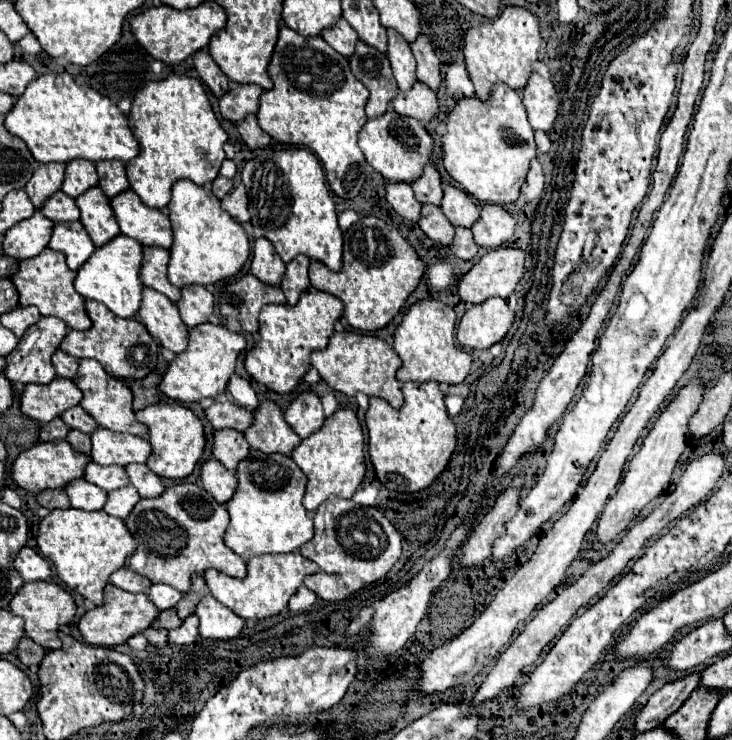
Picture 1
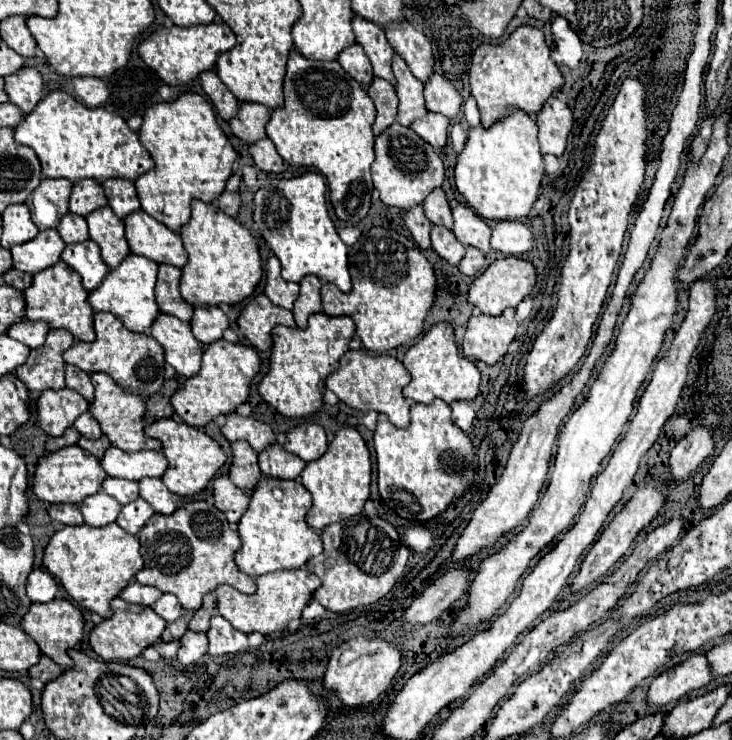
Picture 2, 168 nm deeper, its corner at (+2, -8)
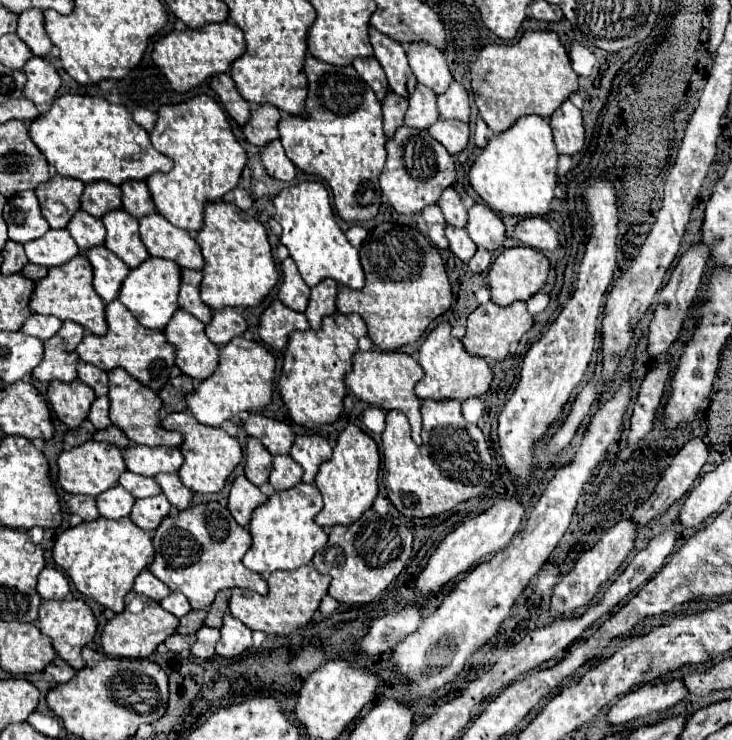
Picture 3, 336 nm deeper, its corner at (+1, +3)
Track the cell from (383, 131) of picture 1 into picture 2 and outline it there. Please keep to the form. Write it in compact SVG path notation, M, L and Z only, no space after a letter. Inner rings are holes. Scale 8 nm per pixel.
M394 122L386 132L382 132L382 134L376 138L374 150L376 150L376 160L374 160L374 164L372 164L372 180L374 180L374 188L380 192L380 200L382 200L386 206L396 206L396 208L400 208L400 210L410 210L410 208L422 204L424 198L426 198L434 188L440 188L442 182L444 182L444 178L446 178L446 176L444 176L444 172L446 172L444 162L442 162L442 158L434 152L434 148L432 148L428 142L424 142L414 130L398 124L398 122Z

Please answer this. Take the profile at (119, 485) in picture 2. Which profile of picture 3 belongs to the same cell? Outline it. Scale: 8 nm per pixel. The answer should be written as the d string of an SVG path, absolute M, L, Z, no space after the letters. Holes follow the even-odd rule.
M131 471L121 473L119 485L125 487L133 497L151 497L151 495L161 493L159 485L155 485L153 477L139 477L139 475L131 473Z

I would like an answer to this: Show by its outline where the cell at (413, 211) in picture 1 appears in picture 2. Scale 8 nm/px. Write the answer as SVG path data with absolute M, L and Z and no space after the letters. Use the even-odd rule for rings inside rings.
M422 206L410 208L404 214L404 222L406 222L408 230L412 232L412 236L414 236L414 240L416 240L416 244L418 244L420 250L432 248L432 244L430 244L430 228L432 228L432 222L426 218Z

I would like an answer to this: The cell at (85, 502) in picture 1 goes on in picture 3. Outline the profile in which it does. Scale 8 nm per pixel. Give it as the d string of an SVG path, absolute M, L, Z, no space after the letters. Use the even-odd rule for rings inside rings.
M115 485L111 489L107 489L105 493L99 493L95 497L97 501L97 509L99 515L105 519L121 519L125 515L129 515L135 497L131 497L131 493L127 493L121 485Z

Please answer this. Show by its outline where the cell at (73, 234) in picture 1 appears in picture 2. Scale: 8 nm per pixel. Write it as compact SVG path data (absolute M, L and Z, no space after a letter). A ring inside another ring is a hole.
M92 240L80 244L68 244L66 250L62 252L62 260L82 276L84 288L88 292L98 288L110 270L106 264L102 264L98 244L94 244Z

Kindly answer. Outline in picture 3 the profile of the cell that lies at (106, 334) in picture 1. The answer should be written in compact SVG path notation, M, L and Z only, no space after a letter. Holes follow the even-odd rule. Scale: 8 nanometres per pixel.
M117 299L107 303L105 319L107 319L107 333L105 335L85 335L83 341L77 345L77 353L79 353L81 361L91 363L103 371L123 367L131 377L135 377L145 387L159 391L165 385L171 367L175 365L175 359L173 359L175 349L173 349L173 345L169 345L163 331L147 329L139 321L137 321L137 329L135 329L135 317Z

